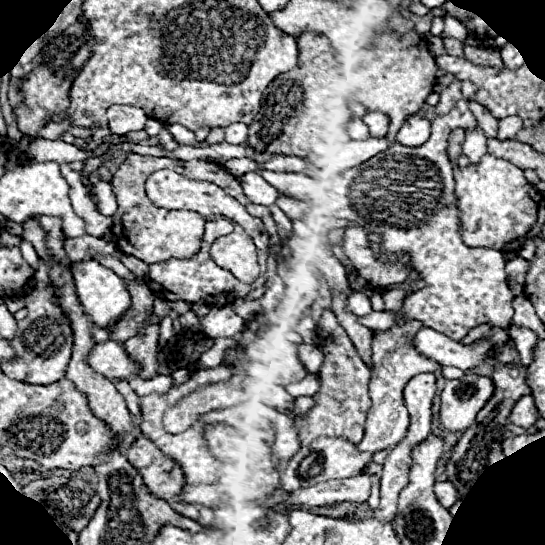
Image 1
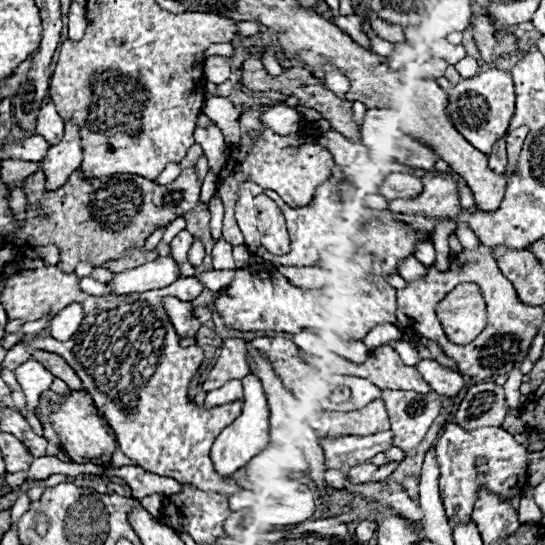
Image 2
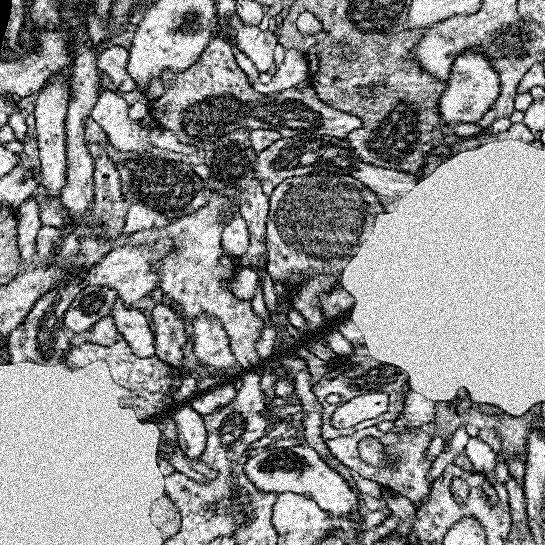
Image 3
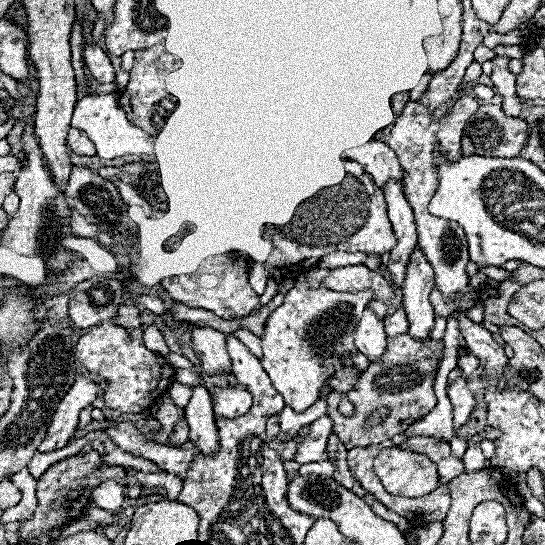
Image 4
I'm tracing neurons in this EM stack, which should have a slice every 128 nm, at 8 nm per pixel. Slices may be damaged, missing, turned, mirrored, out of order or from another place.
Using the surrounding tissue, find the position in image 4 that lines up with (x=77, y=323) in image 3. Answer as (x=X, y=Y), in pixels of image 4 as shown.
(x=88, y=309)

